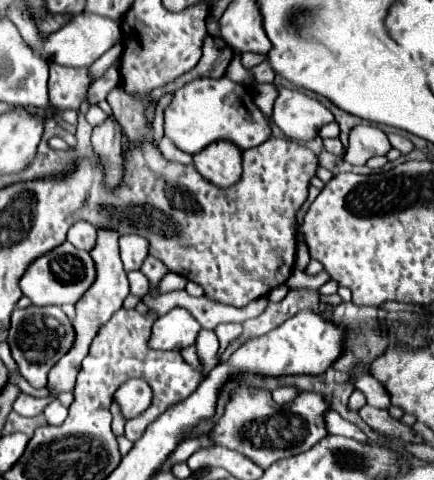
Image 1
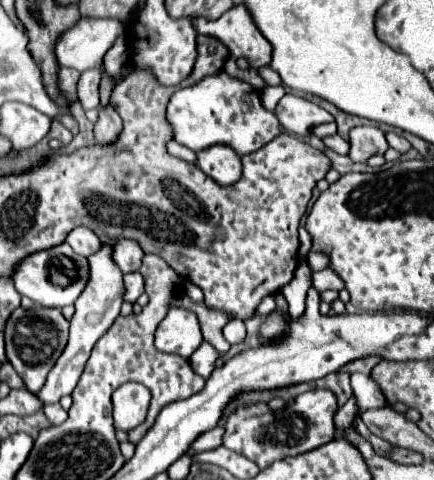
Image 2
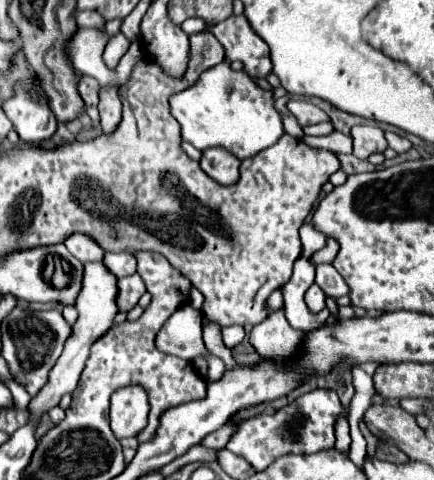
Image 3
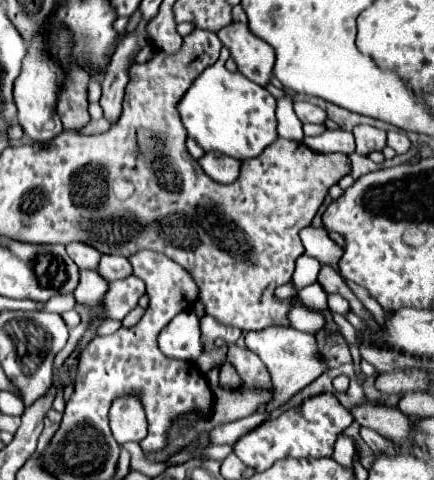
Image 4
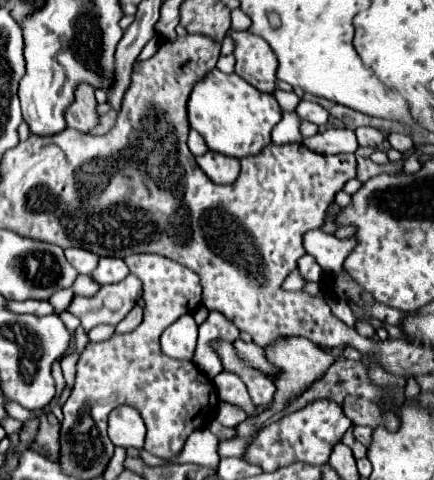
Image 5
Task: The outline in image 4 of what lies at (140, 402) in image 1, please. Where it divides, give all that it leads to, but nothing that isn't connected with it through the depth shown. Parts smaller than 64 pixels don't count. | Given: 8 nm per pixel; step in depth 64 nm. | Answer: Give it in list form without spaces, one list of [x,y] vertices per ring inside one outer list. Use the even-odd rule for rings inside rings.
[[[122,396],[110,408],[110,430],[118,444],[146,438],[146,416],[138,398]]]

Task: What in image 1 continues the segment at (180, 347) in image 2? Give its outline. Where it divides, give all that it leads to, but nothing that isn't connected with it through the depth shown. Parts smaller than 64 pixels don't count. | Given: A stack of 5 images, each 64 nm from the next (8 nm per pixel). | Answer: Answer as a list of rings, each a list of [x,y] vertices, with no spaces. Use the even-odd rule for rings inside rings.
[[[174,308],[156,320],[150,346],[154,350],[184,350],[194,346],[198,332],[196,318],[184,308]]]

